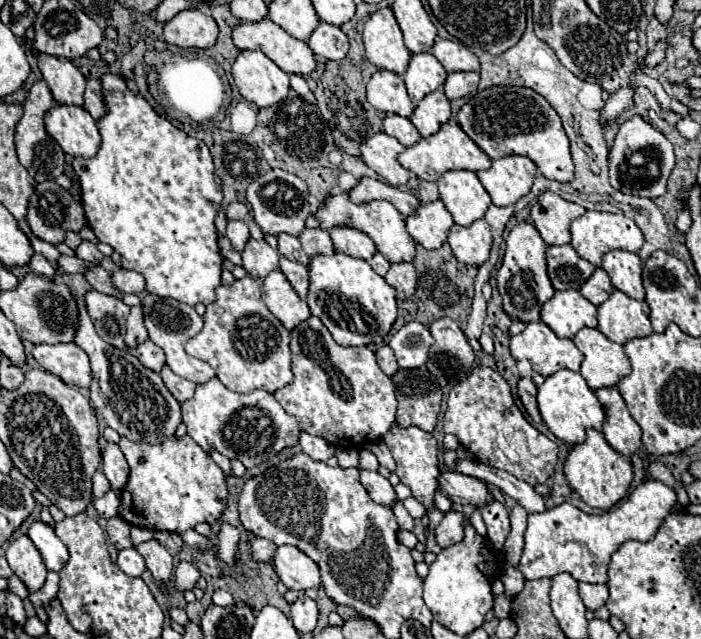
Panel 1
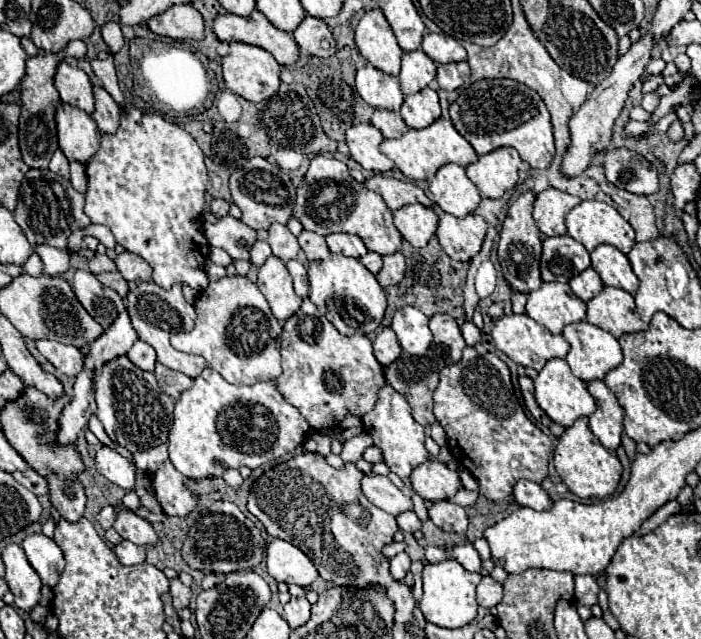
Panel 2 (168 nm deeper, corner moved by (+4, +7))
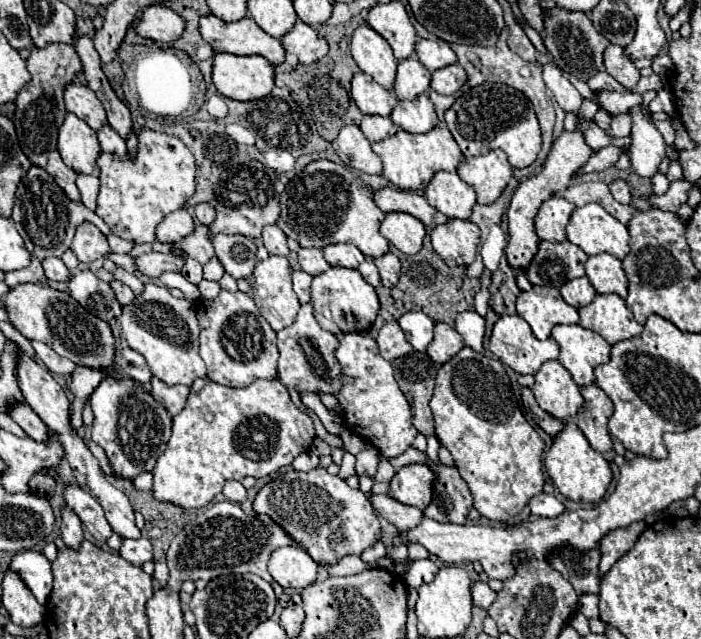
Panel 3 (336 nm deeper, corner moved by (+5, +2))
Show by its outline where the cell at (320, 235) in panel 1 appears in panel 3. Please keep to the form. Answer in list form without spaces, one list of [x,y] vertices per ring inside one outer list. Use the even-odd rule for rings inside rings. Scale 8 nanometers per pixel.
[[[300,248],[298,260],[300,260],[300,268],[312,276],[322,274],[330,268],[330,264],[324,260],[322,250],[318,250],[318,248]]]

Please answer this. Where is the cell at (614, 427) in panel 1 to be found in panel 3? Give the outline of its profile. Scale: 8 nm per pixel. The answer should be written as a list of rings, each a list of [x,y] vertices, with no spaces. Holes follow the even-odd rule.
[[[596,384],[584,386],[582,396],[584,396],[586,404],[578,412],[576,424],[584,432],[584,436],[588,438],[588,442],[594,450],[598,450],[600,454],[610,452],[612,438],[608,432],[608,420],[610,420],[610,414],[614,414],[614,404]]]

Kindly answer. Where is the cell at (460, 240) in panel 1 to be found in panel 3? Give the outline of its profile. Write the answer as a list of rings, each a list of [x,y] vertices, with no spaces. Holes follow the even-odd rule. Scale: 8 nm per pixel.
[[[450,220],[430,232],[436,254],[448,266],[468,266],[474,262],[480,230],[470,220]]]

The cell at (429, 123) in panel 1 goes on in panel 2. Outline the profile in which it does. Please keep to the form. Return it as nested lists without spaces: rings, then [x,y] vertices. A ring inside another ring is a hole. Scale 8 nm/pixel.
[[[425,87],[419,93],[405,97],[399,113],[401,113],[401,117],[409,129],[429,127],[435,119],[441,117],[437,91],[431,87]]]

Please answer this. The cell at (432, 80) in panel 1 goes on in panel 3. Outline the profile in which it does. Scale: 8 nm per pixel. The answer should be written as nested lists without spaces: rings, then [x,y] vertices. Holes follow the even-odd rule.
[[[406,58],[398,62],[398,74],[394,92],[398,100],[414,100],[418,94],[430,88],[430,70],[418,58]]]

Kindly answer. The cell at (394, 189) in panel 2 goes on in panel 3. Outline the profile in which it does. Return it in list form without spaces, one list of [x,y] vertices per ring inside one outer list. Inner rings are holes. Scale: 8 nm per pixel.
[[[386,186],[374,194],[374,202],[386,214],[388,212],[412,214],[418,220],[422,220],[424,226],[428,228],[434,228],[436,224],[444,224],[450,220],[448,216],[438,212],[434,206],[430,206],[422,194],[412,192],[412,190],[400,190],[400,188]]]

